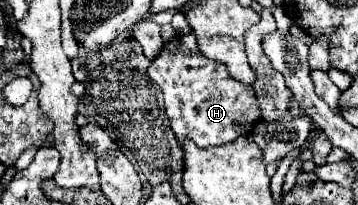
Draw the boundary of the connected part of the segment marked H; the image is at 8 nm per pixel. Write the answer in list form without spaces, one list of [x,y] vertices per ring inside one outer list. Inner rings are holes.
[[[194,33],[176,35],[168,41],[162,53],[150,63],[148,77],[164,93],[164,111],[180,145],[184,139],[194,141],[202,149],[224,145],[236,137],[250,135],[254,123],[262,119],[252,85],[232,79],[222,63],[204,57]]]

